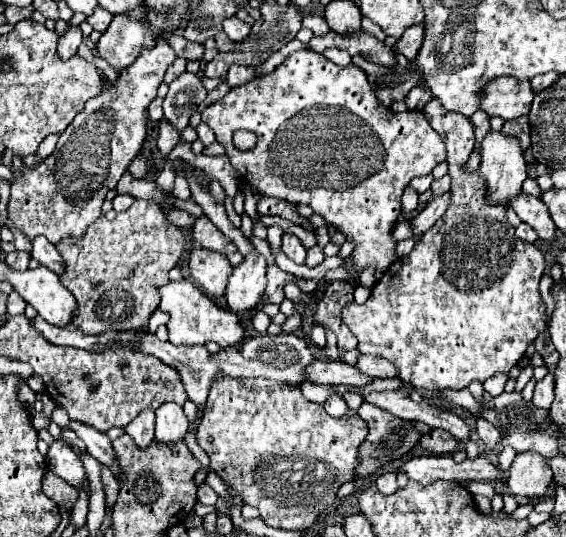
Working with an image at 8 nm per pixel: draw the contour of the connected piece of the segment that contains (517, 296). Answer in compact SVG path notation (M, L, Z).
M432 99L424 105L422 113L426 115L426 119L430 121L430 125L434 127L434 131L444 139L446 143L446 149L448 149L448 167L450 167L450 177L452 177L452 201L446 209L446 213L424 233L416 239L416 247L412 249L410 255L406 257L400 257L396 263L392 263L392 267L382 275L382 279L372 287L372 293L368 297L366 303L358 305L358 303L350 303L342 309L342 319L344 323L350 327L350 331L354 333L354 337L358 339L358 351L360 353L368 353L368 355L378 355L378 357L384 357L388 359L390 363L396 365L398 369L398 377L404 381L404 383L412 383L416 389L426 389L426 391L440 391L440 389L464 389L468 387L470 381L486 381L488 377L496 375L496 373L508 373L526 353L528 345L548 329L548 323L546 323L546 305L540 297L540 291L538 291L538 283L540 283L540 277L544 273L544 255L540 253L540 249L536 249L534 245L528 245L520 239L516 239L514 235L514 227L506 221L506 209L504 207L488 207L484 203L484 179L480 179L480 175L476 173L466 173L462 169L462 165L468 161L470 153L474 151L474 125L468 117L456 113L456 111L446 111L440 101Z

